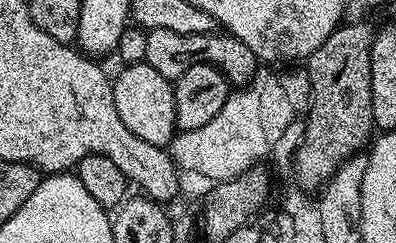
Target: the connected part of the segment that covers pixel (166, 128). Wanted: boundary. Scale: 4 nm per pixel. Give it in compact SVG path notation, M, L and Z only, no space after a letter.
M144 62L127 64L120 69L122 72L112 81L115 110L119 110L119 118L123 118L123 126L131 130L143 142L151 142L151 146L168 149L172 144L177 123L175 122L175 98L171 81L163 78L155 66Z

